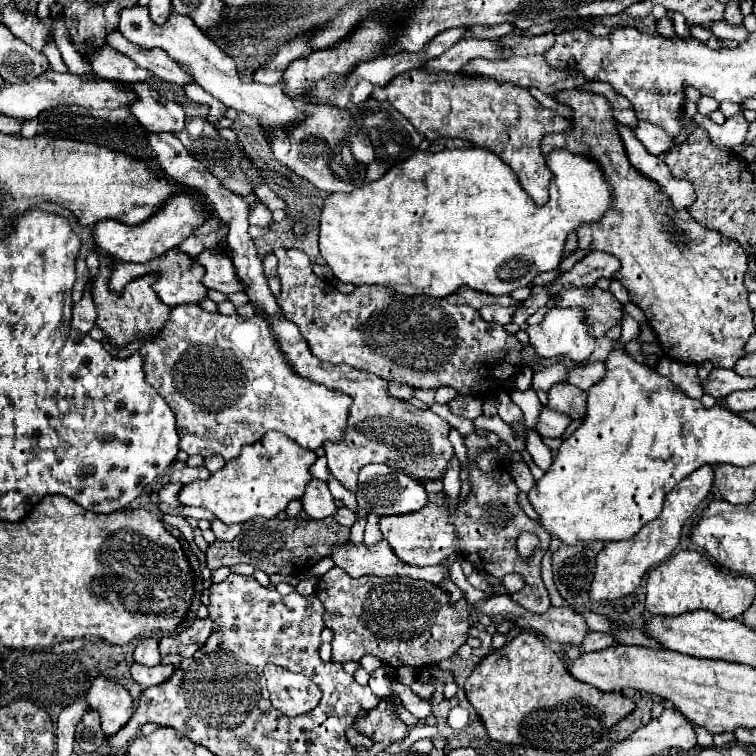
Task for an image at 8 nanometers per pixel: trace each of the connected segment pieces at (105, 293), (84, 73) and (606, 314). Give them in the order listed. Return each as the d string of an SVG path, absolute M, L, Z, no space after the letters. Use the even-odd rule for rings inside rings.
M98 251L98 257L100 257L100 269L98 269L98 275L94 277L92 281L92 297L94 297L94 303L98 307L98 319L96 319L96 325L106 333L106 337L122 347L130 341L136 341L140 337L146 337L146 335L158 335L160 329L164 327L164 321L168 319L168 313L170 309L160 301L160 297L156 295L156 291L152 289L152 285L158 281L158 275L156 271L154 273L146 273L134 281L130 281L120 293L112 293L108 289L108 283L110 283L110 277L112 277L112 271L114 271L114 265L116 265L116 259Z
M52 5L52 13L54 13L54 41L56 41L56 45L58 45L60 53L62 53L64 63L68 65L68 71L76 73L80 77L94 77L90 63L86 59L82 59L76 53L74 45L68 41L68 37L64 37L64 25L60 25L60 15L58 15L60 7Z
M596 285L592 287L580 287L580 289L564 289L560 291L560 303L558 307L584 307L586 319L590 323L592 335L602 337L608 329L622 323L626 317L624 305L612 297L610 291L604 291Z

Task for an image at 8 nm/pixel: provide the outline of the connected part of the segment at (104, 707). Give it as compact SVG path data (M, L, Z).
M102 675L94 679L92 687L88 689L86 699L88 699L90 707L100 713L102 729L104 729L106 737L116 733L118 729L122 729L122 725L128 723L128 719L134 713L130 691L124 685L120 685L118 681L110 681Z

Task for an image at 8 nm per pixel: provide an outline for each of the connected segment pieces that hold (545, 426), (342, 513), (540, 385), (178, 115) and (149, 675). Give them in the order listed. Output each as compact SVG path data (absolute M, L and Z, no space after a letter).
M544 407L540 413L540 419L538 419L538 433L542 437L556 439L556 437L562 437L562 433L566 431L566 427L570 423L572 423L572 417L558 411L550 411Z
M340 507L340 509L336 509L336 513L334 513L334 519L336 519L340 525L352 527L352 523L356 521L356 515L354 515L350 509L346 509L346 507Z
M552 365L540 373L534 373L534 389L548 391L552 385L562 381L566 381L566 369L562 365Z
M128 83L140 97L130 105L132 115L152 133L178 133L184 129L184 109L176 101L162 97L152 85L144 83Z
M134 663L134 665L130 667L132 679L134 679L136 683L140 683L142 689L152 687L152 685L160 685L162 681L166 681L166 679L172 675L172 669L174 669L172 665L164 665L164 663L154 665L154 667L144 667L144 665L140 665L140 663Z

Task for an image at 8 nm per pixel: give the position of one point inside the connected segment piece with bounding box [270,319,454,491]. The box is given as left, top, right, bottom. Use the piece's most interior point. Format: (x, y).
(381, 429)

